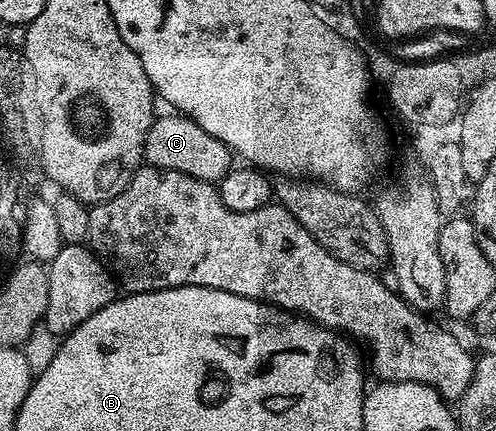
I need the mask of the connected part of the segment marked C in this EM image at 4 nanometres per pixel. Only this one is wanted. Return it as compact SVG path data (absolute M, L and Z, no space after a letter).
M165 112L162 116L154 117L151 128L145 137L144 165L154 166L160 170L183 172L187 176L195 176L195 180L220 184L223 176L234 169L235 155L223 140L215 140L211 132L199 128L195 120L186 118L176 112Z

